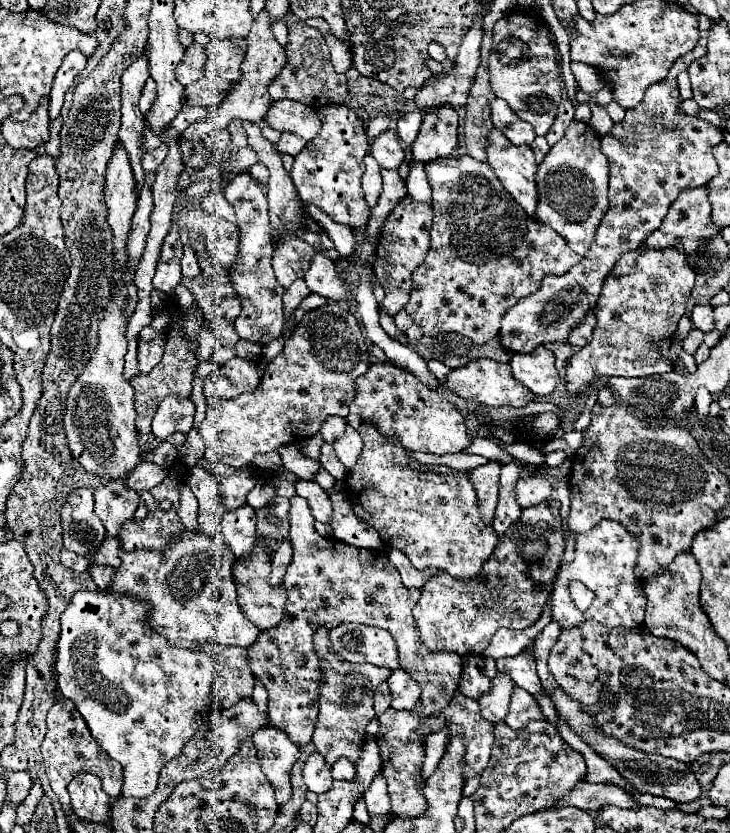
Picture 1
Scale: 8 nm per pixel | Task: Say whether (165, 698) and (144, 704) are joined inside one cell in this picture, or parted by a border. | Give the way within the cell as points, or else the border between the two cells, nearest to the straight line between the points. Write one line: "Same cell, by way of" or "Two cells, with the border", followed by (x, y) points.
Same cell, by way of (155, 699)

